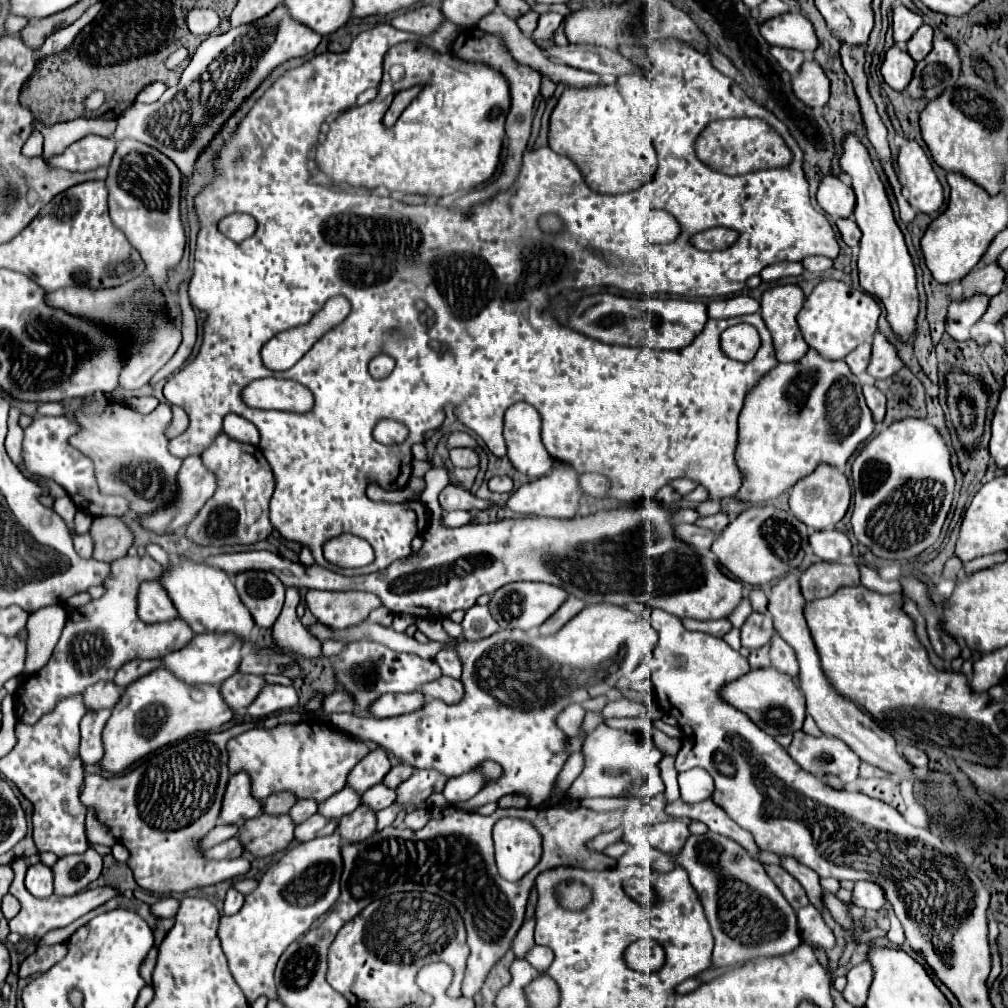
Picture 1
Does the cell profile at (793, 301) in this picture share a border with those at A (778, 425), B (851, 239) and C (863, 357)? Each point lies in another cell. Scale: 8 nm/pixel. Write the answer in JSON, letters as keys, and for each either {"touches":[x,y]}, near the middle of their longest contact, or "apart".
{"A":{"touches":[797,359]},"B":"apart","C":"apart"}

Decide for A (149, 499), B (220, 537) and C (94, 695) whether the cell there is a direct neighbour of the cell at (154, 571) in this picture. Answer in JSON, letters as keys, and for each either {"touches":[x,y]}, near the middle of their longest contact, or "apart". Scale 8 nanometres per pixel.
{"A":"apart","B":"apart","C":{"touches":[96,683]}}

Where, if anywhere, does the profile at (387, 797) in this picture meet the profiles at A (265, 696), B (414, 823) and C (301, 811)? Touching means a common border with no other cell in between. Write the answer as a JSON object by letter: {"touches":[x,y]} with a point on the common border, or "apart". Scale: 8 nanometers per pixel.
{"A":"apart","B":"apart","C":"apart"}

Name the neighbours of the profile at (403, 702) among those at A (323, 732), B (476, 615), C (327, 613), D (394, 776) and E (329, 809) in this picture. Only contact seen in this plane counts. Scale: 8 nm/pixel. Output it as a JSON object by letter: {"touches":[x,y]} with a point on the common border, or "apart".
{"A":"apart","B":"apart","C":"apart","D":"apart","E":"apart"}

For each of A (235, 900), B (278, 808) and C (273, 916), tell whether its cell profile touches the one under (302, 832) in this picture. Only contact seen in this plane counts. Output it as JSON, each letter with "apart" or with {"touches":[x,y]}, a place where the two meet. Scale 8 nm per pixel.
{"A":"apart","B":"apart","C":{"touches":[317,837]}}

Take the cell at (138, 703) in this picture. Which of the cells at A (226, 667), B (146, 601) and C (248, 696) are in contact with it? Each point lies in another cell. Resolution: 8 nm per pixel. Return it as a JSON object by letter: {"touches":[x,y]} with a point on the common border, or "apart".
{"A":{"touches":[183,681]},"B":"apart","C":{"touches":[224,700]}}

